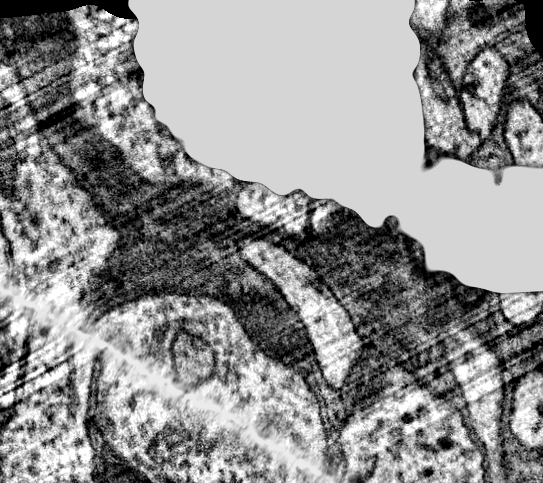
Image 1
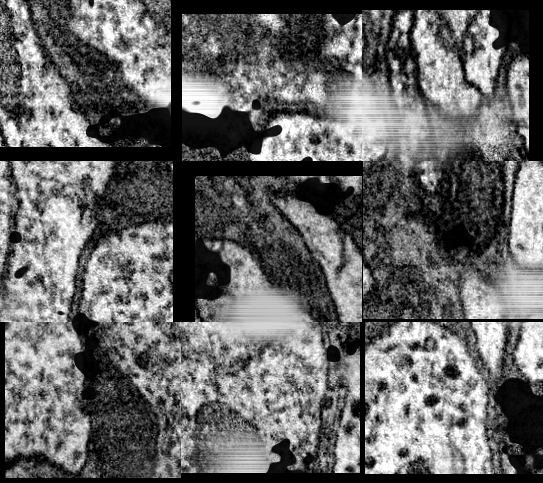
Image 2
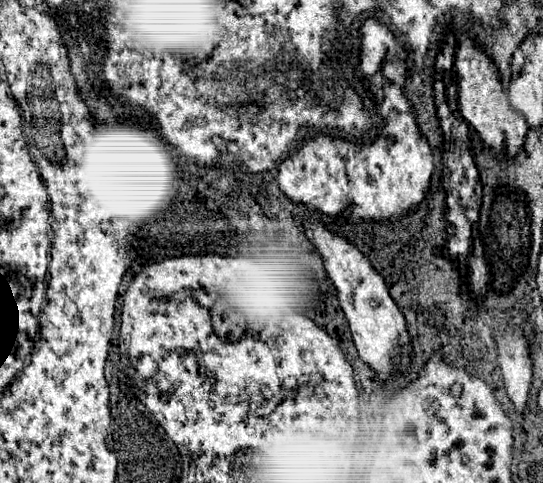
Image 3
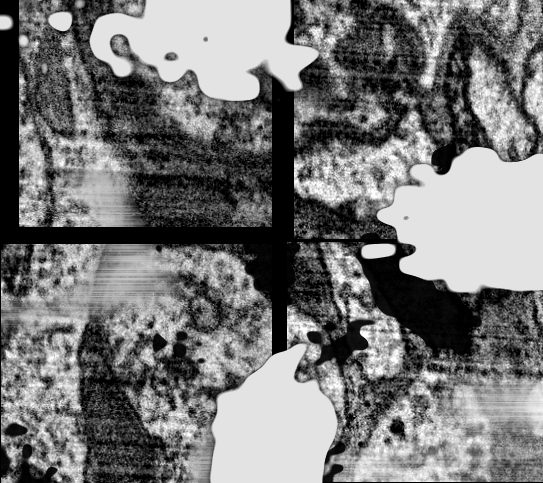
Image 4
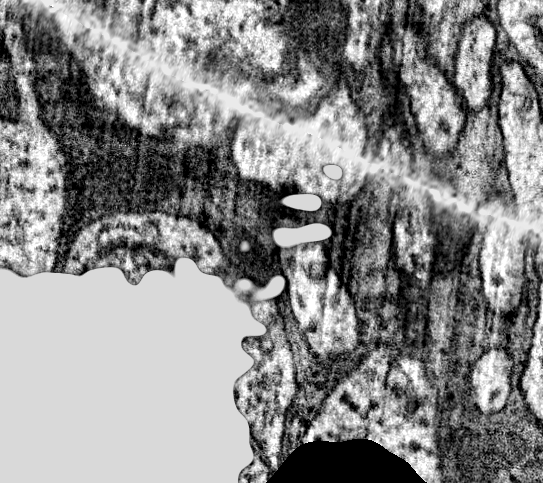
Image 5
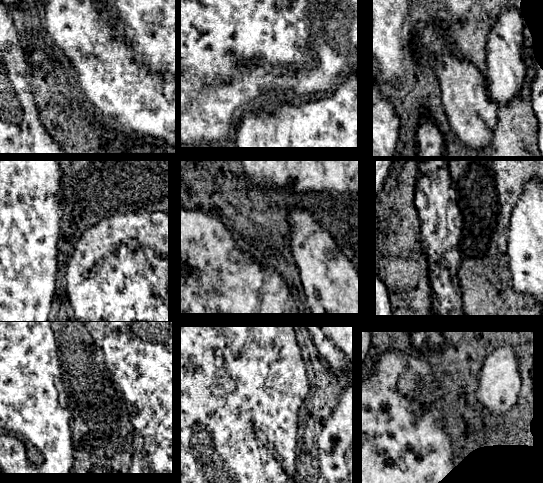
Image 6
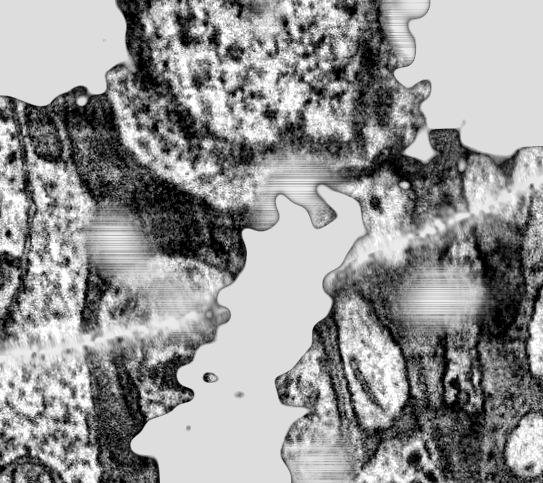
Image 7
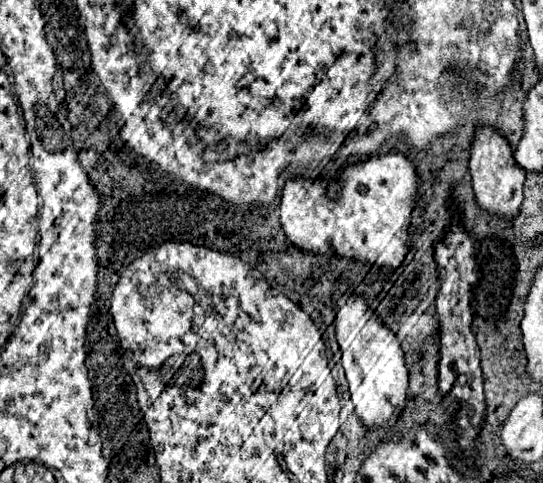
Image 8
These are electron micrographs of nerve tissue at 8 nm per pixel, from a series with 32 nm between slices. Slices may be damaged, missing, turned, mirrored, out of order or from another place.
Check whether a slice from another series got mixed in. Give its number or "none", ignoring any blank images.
none

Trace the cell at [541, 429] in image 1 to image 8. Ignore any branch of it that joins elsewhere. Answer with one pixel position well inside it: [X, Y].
[524, 433]

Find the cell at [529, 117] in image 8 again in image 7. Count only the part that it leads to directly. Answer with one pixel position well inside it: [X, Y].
[535, 156]

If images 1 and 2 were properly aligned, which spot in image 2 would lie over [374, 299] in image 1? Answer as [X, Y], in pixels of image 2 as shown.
[384, 232]

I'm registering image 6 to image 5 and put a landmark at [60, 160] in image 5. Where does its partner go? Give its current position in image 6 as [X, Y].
[57, 166]

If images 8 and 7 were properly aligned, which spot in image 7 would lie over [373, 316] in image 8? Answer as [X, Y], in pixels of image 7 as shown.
[377, 330]

